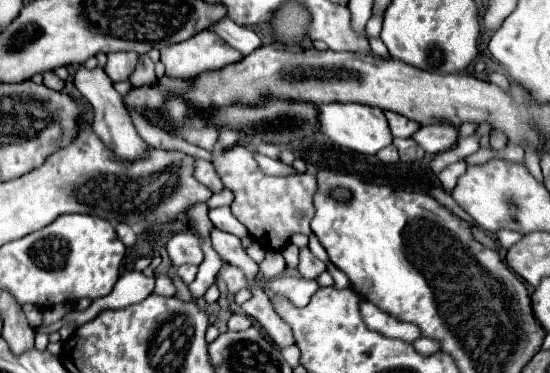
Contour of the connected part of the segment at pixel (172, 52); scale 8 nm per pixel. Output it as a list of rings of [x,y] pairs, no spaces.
[[[203,30],[185,42],[179,42],[179,44],[173,44],[173,46],[167,46],[161,50],[161,62],[165,64],[165,74],[179,76],[179,78],[195,78],[207,70],[219,70],[229,64],[235,64],[241,58],[243,58],[243,54],[239,50],[231,48],[227,42],[223,42],[211,30]]]

